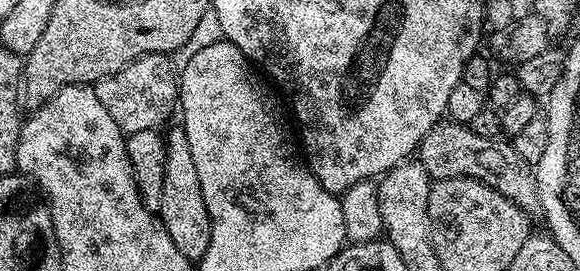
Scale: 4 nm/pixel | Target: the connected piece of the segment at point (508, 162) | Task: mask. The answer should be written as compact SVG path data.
M444 119L422 139L418 160L429 178L438 181L451 177L478 179L486 183L486 187L498 191L498 195L506 195L506 199L510 199L510 203L518 206L523 213L535 215L541 212L536 170L526 163L526 159L522 159L522 155L518 155L518 151L507 140L483 137L467 125Z

